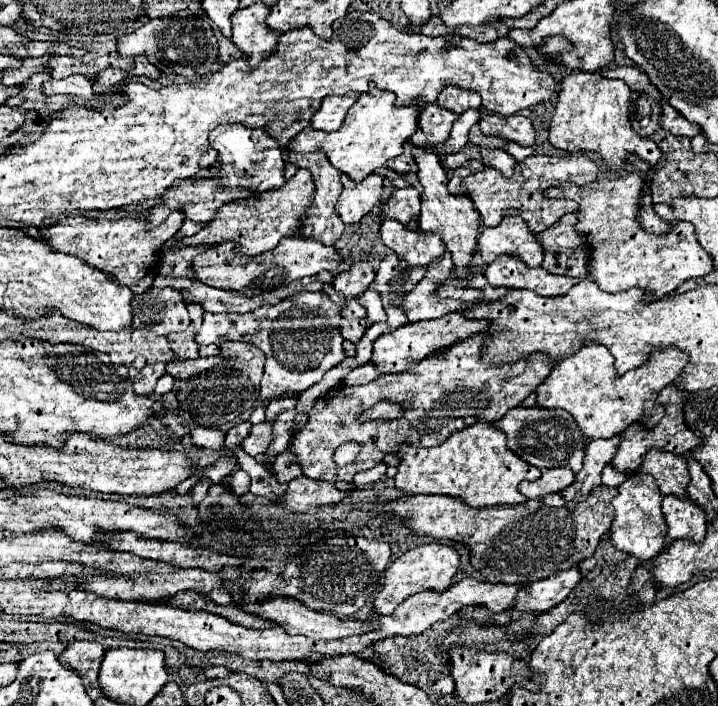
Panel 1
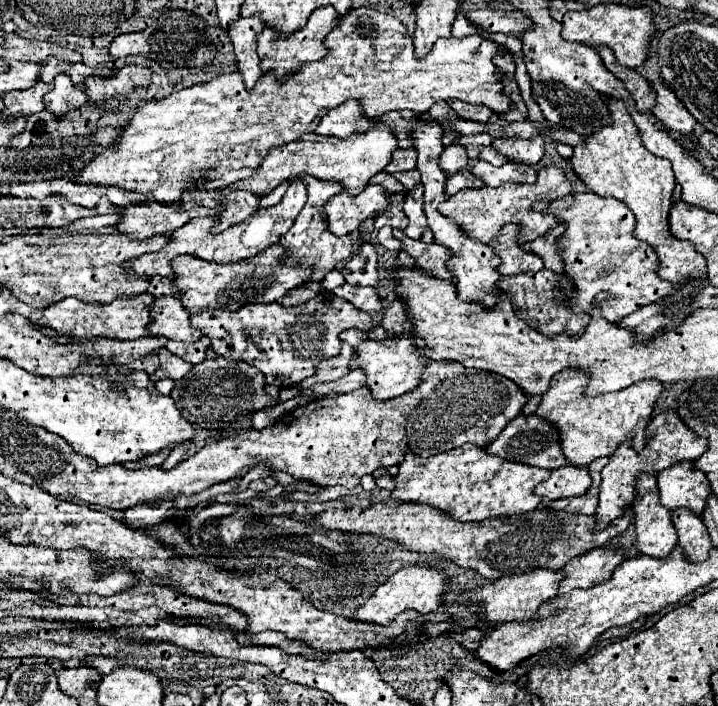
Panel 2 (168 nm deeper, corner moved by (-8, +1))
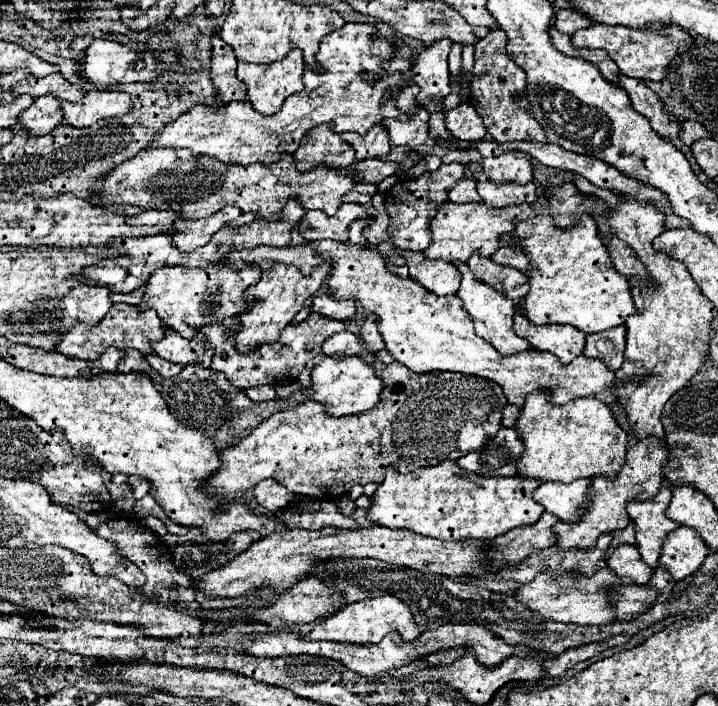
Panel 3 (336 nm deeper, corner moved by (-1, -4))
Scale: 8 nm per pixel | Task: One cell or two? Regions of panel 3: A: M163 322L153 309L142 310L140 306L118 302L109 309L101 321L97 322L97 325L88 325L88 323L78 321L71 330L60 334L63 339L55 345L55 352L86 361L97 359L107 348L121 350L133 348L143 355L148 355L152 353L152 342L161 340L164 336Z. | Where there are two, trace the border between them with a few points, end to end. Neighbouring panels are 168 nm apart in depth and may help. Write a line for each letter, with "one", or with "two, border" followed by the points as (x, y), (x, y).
A: one

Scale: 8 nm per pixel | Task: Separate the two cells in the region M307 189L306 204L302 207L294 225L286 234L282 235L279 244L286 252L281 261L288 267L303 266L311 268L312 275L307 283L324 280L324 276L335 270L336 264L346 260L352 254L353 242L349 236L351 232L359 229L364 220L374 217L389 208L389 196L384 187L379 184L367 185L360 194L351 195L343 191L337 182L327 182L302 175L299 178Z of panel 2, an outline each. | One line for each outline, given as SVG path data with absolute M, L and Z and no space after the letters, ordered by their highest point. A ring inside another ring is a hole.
M302 175L299 178L305 184L307 189L306 204L302 207L300 214L296 218L294 225L286 234L282 235L279 244L284 247L286 252L281 261L288 267L303 266L311 268L312 275L308 278L307 283L318 282L324 280L324 276L331 270L335 270L336 264L346 260L352 254L353 242L349 235L333 236L330 232L326 222L324 221L323 210L326 202L335 196L335 194L343 191L342 186L337 182L327 182L313 178L310 175Z
M379 184L367 185L360 194L341 191L324 205L323 216L333 236L350 235L364 220L389 208L389 196Z

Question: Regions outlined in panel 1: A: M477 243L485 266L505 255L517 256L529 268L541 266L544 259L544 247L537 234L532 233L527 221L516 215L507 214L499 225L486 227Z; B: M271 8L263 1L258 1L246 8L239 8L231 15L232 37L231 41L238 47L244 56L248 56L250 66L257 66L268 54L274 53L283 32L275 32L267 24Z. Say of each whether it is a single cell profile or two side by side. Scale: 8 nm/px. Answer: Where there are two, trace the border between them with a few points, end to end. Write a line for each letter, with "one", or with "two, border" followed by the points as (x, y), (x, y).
A: one
B: one

